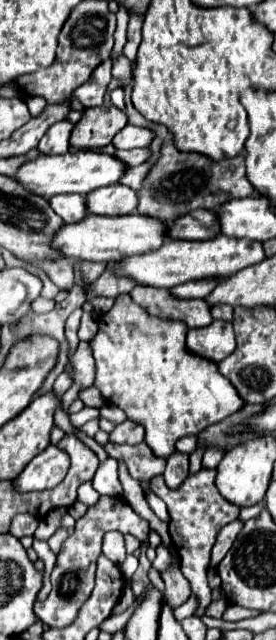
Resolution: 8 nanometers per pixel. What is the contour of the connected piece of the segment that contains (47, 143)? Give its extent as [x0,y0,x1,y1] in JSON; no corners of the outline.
[37,121,73,155]

